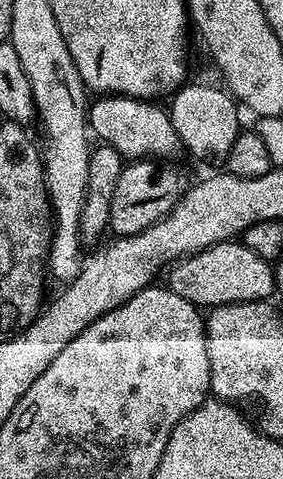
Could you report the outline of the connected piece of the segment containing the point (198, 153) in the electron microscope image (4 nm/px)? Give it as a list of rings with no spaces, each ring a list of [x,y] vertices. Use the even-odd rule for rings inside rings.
[[[203,84],[182,85],[170,99],[169,118],[180,145],[201,162],[222,163],[240,133],[239,118],[231,110],[236,101],[224,90]]]

